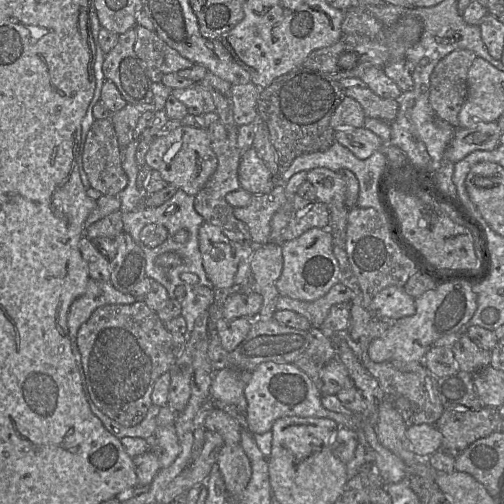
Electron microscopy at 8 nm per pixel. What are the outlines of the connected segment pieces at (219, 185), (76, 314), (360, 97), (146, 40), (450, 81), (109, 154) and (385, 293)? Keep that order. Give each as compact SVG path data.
M240 126L225 127L227 129L226 138L211 143L211 148L218 160L217 168L205 186L195 195L194 208L203 217L205 222L222 228L243 242L251 242L247 225L234 216L234 208L226 201L226 195L228 193L241 188L238 179L238 168L243 152L237 146L238 127Z
M89 278L85 292L70 306L67 316L67 326L72 353L81 373L81 355L77 346L78 330L92 313L106 305L132 304L136 298L132 294L124 294L117 290L110 281L102 282Z
M368 87L344 89L345 95L355 99L363 108L365 116L392 123L398 113L399 103L395 99L385 99L376 95Z
M135 25L136 41L134 52L144 63L153 83L161 83L165 74L177 73L193 67L193 63L169 47L155 31Z
M454 50L438 62L430 76L430 104L439 118L456 129L460 128L458 116L468 96L468 71L476 58L473 51Z
M111 118L95 119L82 148L81 160L90 186L104 196L116 196L126 188L128 178L122 168L121 148Z
M388 286L382 289L370 303L370 312L373 316L389 322L412 316L415 311L415 299L399 286Z

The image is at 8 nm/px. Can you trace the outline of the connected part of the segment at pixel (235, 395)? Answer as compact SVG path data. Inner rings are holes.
M225 367L215 371L212 385L211 398L233 405L237 411L246 414L247 401L244 390L250 381L252 372Z

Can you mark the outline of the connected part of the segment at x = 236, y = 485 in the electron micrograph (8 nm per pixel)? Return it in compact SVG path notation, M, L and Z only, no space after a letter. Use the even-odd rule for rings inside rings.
M224 444L217 465L230 497L239 497L248 485L252 469L250 461L240 444Z

